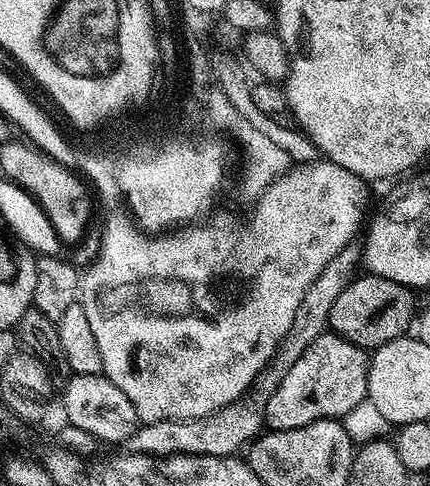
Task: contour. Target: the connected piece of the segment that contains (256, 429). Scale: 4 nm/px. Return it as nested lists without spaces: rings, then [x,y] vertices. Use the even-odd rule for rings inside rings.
[[[346,256],[333,258],[312,280],[308,292],[304,292],[304,300],[300,300],[300,308],[296,308],[296,317],[292,319],[292,328],[284,332],[284,340],[276,348],[276,352],[267,362],[266,367],[252,380],[252,384],[232,404],[224,404],[216,412],[199,418],[188,420],[160,420],[139,425],[129,438],[129,445],[137,453],[165,456],[167,454],[199,454],[200,456],[220,456],[228,458],[239,453],[242,445],[253,443],[254,439],[263,433],[266,426],[266,409],[268,400],[272,400],[272,392],[280,388],[280,380],[288,376],[288,368],[304,356],[308,344],[316,340],[321,334],[327,333],[330,324],[332,304],[336,304],[336,296],[344,292],[344,288],[352,280],[352,266]]]

